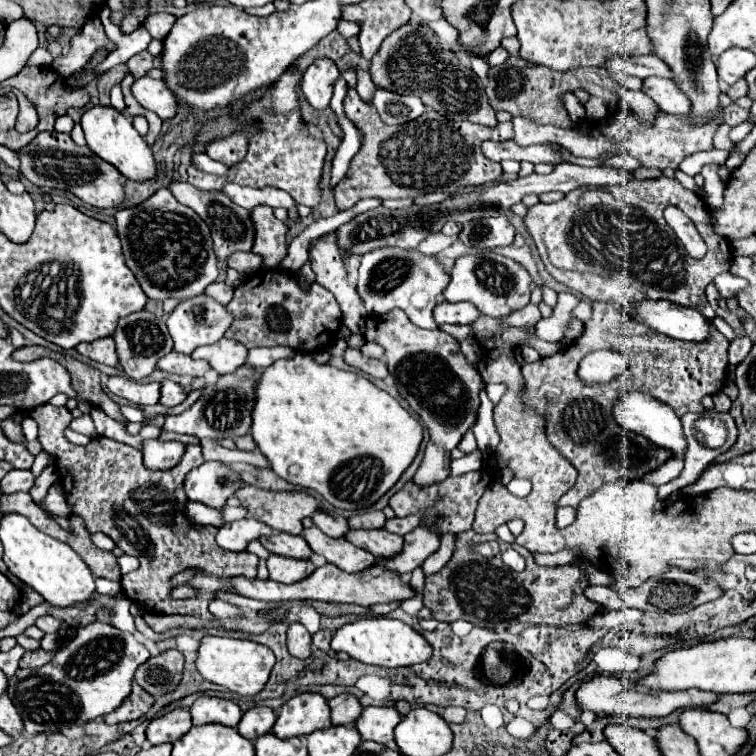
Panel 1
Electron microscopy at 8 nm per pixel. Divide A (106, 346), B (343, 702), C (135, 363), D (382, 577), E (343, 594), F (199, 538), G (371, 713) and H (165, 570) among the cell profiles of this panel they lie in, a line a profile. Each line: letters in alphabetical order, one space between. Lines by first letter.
A
B
C
D E
F H
G

